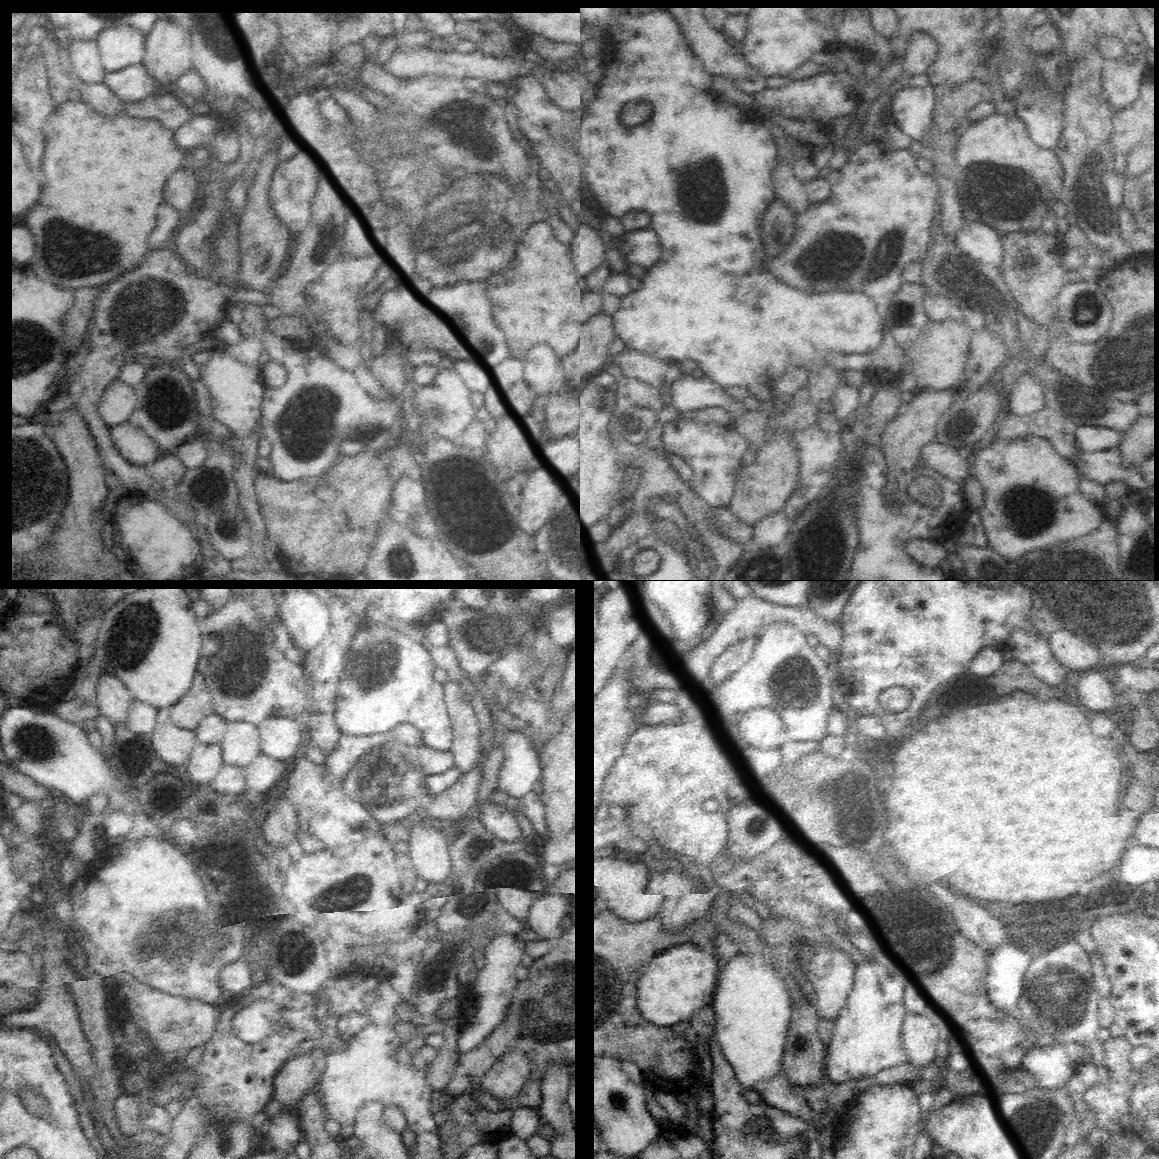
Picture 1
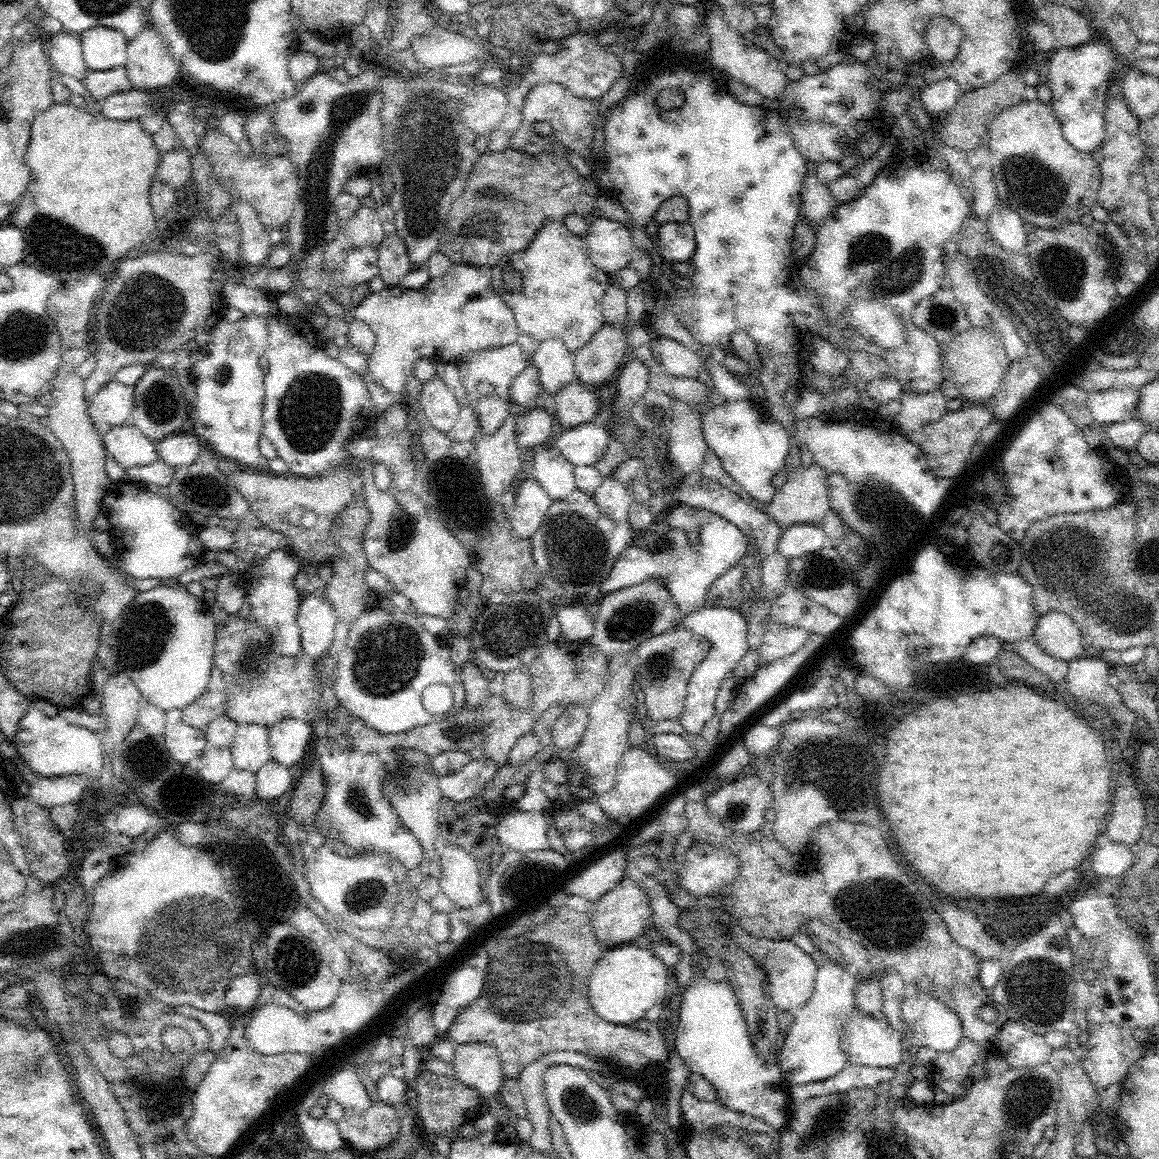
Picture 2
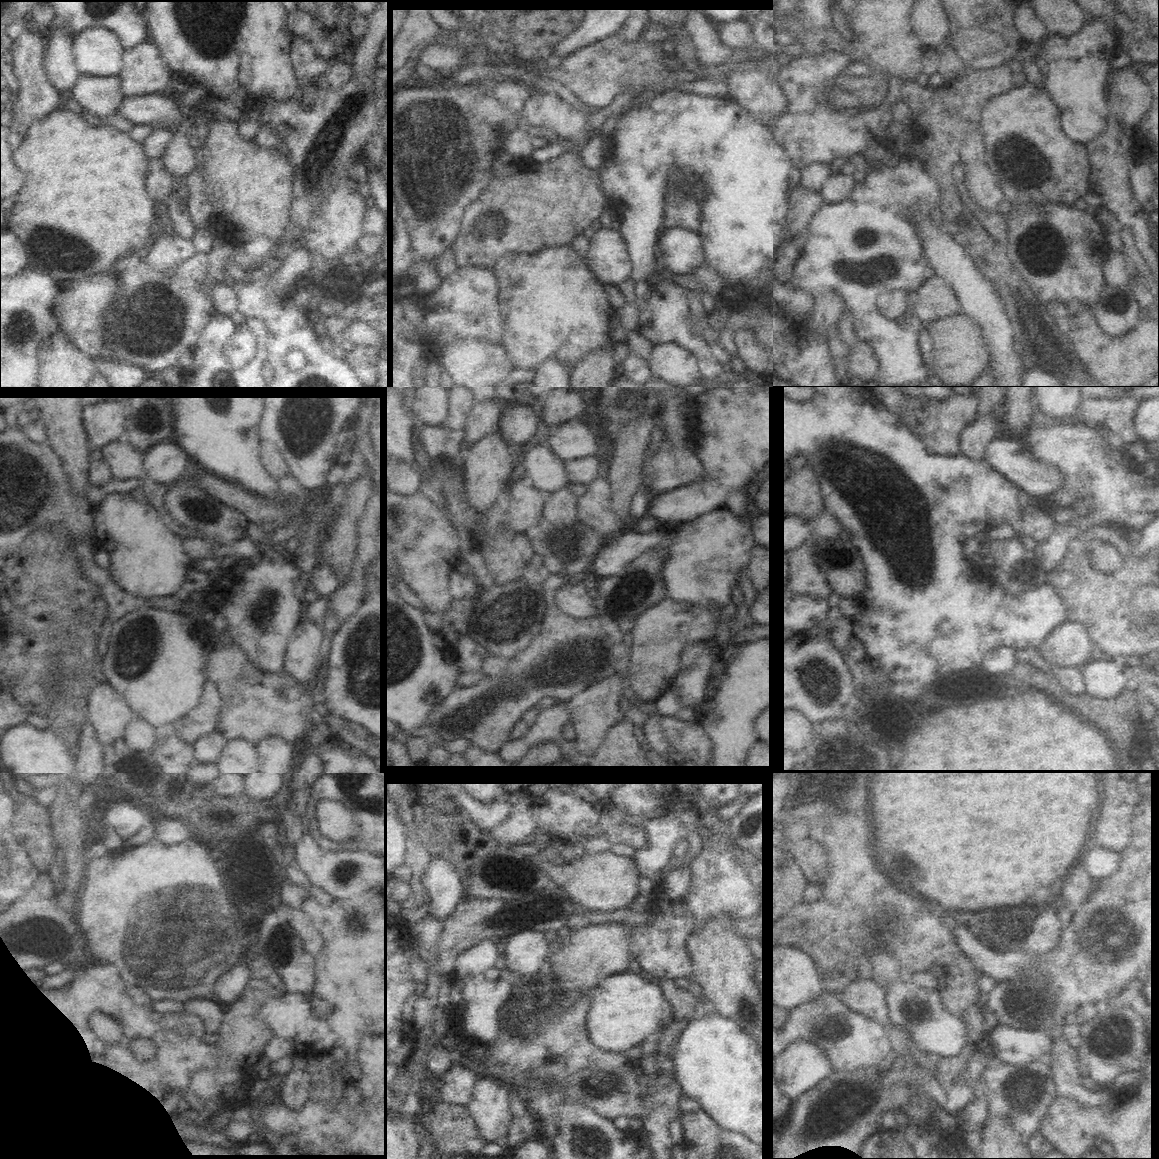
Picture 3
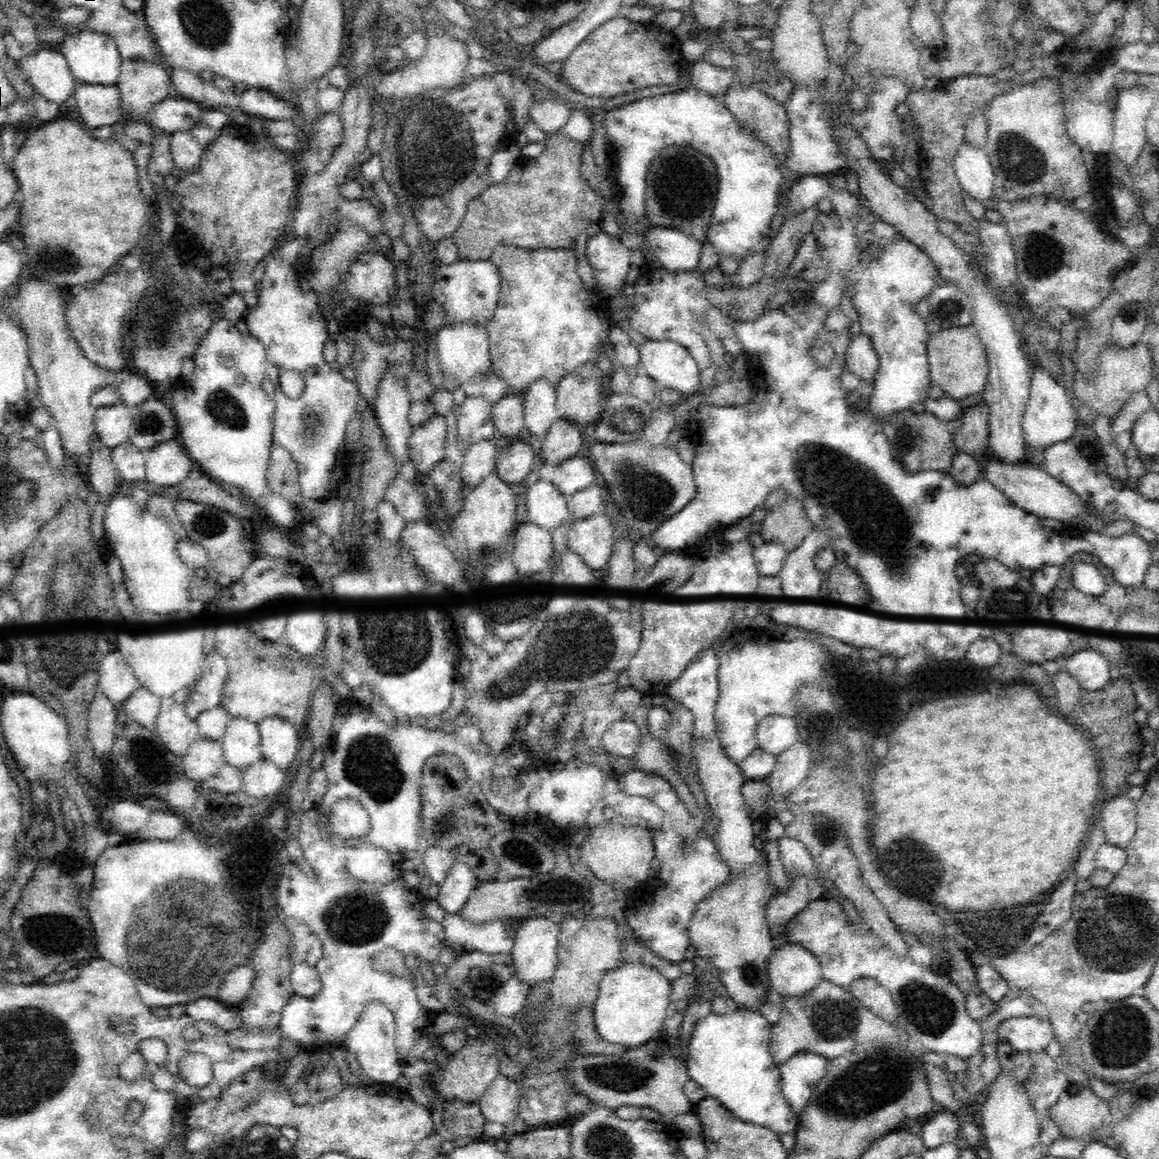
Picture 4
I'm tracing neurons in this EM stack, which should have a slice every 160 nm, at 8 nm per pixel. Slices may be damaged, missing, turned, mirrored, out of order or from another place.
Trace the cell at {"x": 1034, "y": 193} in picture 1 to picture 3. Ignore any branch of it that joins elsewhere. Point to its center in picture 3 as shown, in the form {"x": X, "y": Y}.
{"x": 1025, "y": 147}

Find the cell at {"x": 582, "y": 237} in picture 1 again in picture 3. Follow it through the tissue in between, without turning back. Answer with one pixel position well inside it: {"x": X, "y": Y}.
{"x": 610, "y": 261}

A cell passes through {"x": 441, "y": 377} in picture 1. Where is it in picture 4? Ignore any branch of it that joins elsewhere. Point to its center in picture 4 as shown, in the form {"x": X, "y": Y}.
{"x": 427, "y": 445}

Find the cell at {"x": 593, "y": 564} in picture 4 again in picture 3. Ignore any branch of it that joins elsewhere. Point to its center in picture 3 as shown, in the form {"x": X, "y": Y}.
{"x": 595, "y": 508}

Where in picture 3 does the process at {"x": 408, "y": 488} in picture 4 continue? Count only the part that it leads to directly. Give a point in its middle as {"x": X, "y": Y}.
{"x": 402, "y": 478}

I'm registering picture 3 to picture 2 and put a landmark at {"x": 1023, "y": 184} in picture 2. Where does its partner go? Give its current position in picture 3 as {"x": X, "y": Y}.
{"x": 1011, "y": 172}

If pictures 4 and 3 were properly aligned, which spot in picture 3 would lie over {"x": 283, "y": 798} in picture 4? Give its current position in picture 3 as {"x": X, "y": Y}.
{"x": 280, "y": 806}

